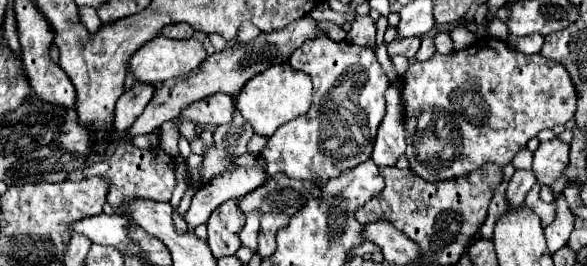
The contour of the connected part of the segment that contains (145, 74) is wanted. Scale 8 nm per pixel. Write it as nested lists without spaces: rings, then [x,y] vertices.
[[[158,35],[150,41],[146,41],[128,61],[130,71],[134,73],[134,77],[138,81],[146,81],[146,83],[162,83],[166,79],[172,77],[182,77],[188,75],[190,71],[194,71],[202,61],[206,59],[206,51],[202,47],[200,41],[196,39],[186,39],[186,41],[176,41],[176,39],[168,39],[164,35]]]

